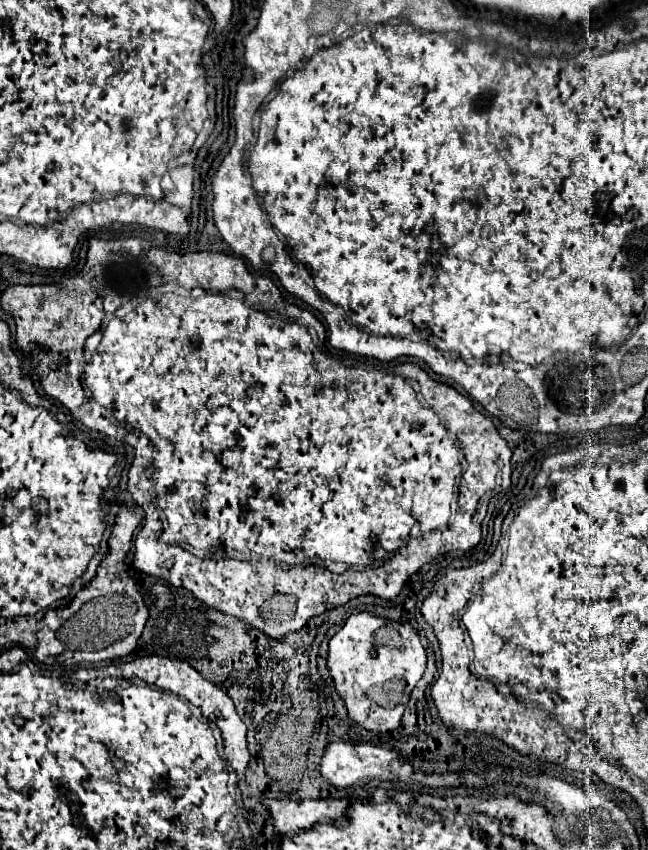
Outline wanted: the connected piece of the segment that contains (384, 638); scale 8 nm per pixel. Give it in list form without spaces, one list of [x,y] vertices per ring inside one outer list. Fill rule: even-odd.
[[[360,612],[360,614],[352,614],[346,620],[344,628],[340,632],[336,632],[334,638],[330,640],[328,668],[334,678],[336,690],[348,708],[348,716],[356,724],[360,724],[362,728],[372,730],[372,732],[396,730],[400,724],[400,714],[404,714],[404,708],[410,700],[410,694],[412,694],[416,682],[424,674],[426,650],[420,640],[420,634],[412,626],[374,616],[370,612]]]

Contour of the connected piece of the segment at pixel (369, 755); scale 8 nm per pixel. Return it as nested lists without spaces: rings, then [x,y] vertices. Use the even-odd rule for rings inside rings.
[[[332,742],[324,756],[322,756],[322,776],[336,788],[348,788],[354,786],[356,782],[368,780],[368,778],[380,778],[386,780],[384,774],[394,774],[398,772],[398,768],[392,766],[400,762],[400,758],[386,750],[386,748],[378,748],[378,746],[368,746],[368,744],[350,744],[350,742]]]

